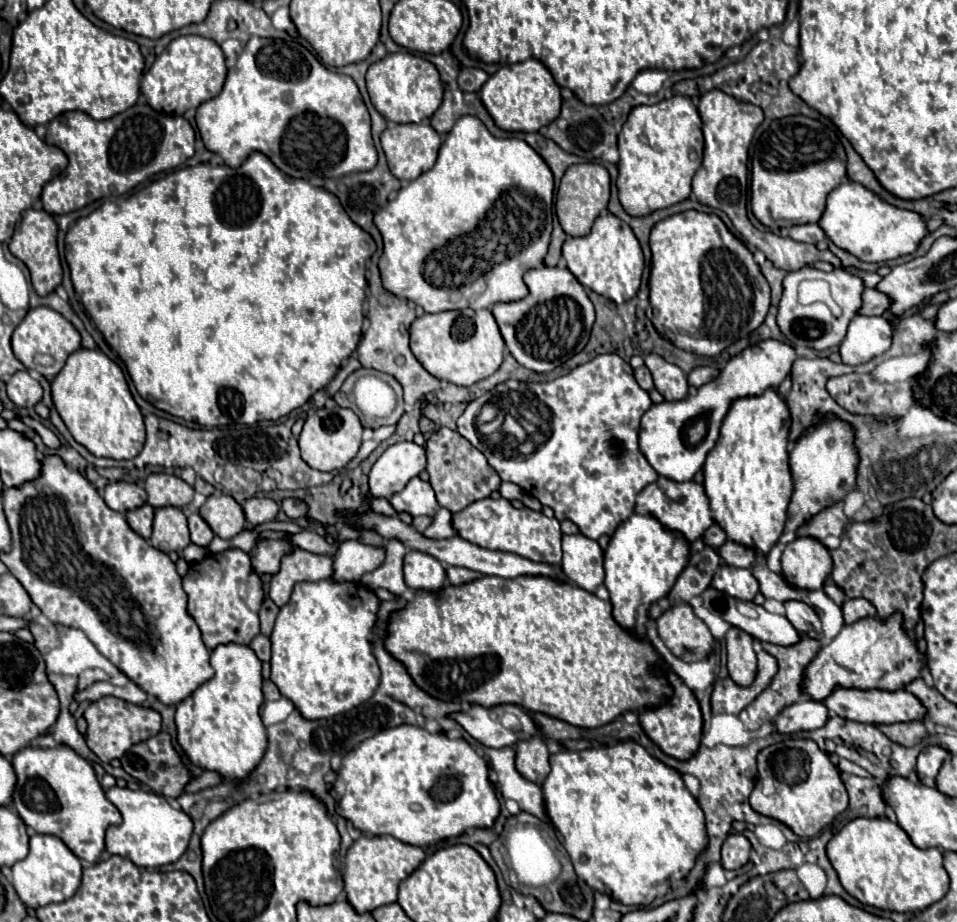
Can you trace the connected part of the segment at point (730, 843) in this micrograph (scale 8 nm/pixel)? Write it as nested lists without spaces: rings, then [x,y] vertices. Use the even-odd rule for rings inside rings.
[[[730,834],[722,846],[722,866],[738,870],[750,860],[750,842],[742,834]]]

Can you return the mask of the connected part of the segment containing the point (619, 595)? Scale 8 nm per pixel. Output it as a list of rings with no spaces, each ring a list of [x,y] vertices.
[[[632,514],[628,520],[624,520],[612,534],[604,554],[604,584],[610,592],[616,622],[628,628],[634,636],[644,638],[644,622],[648,620],[650,604],[664,598],[670,592],[676,578],[688,566],[688,558],[690,542],[684,540],[684,536],[666,530],[654,516]]]

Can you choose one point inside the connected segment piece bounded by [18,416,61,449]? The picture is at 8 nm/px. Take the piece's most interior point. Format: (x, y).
(49, 438)

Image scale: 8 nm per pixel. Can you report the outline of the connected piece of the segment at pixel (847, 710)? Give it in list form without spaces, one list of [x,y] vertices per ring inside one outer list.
[[[836,688],[832,696],[824,700],[824,704],[836,712],[838,716],[844,716],[846,720],[856,720],[862,724],[896,724],[896,722],[926,722],[924,720],[924,708],[920,708],[920,700],[912,696],[908,690],[898,692],[884,692],[884,690],[844,690]]]

